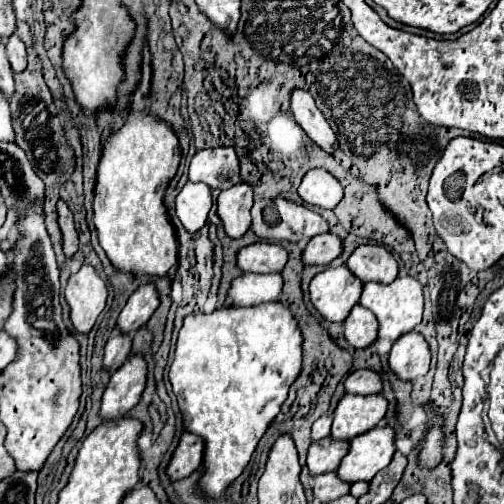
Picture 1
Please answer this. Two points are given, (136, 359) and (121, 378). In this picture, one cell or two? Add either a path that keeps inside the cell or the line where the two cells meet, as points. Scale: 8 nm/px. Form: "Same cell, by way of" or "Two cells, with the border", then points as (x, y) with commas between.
Same cell, by way of (134, 374)

